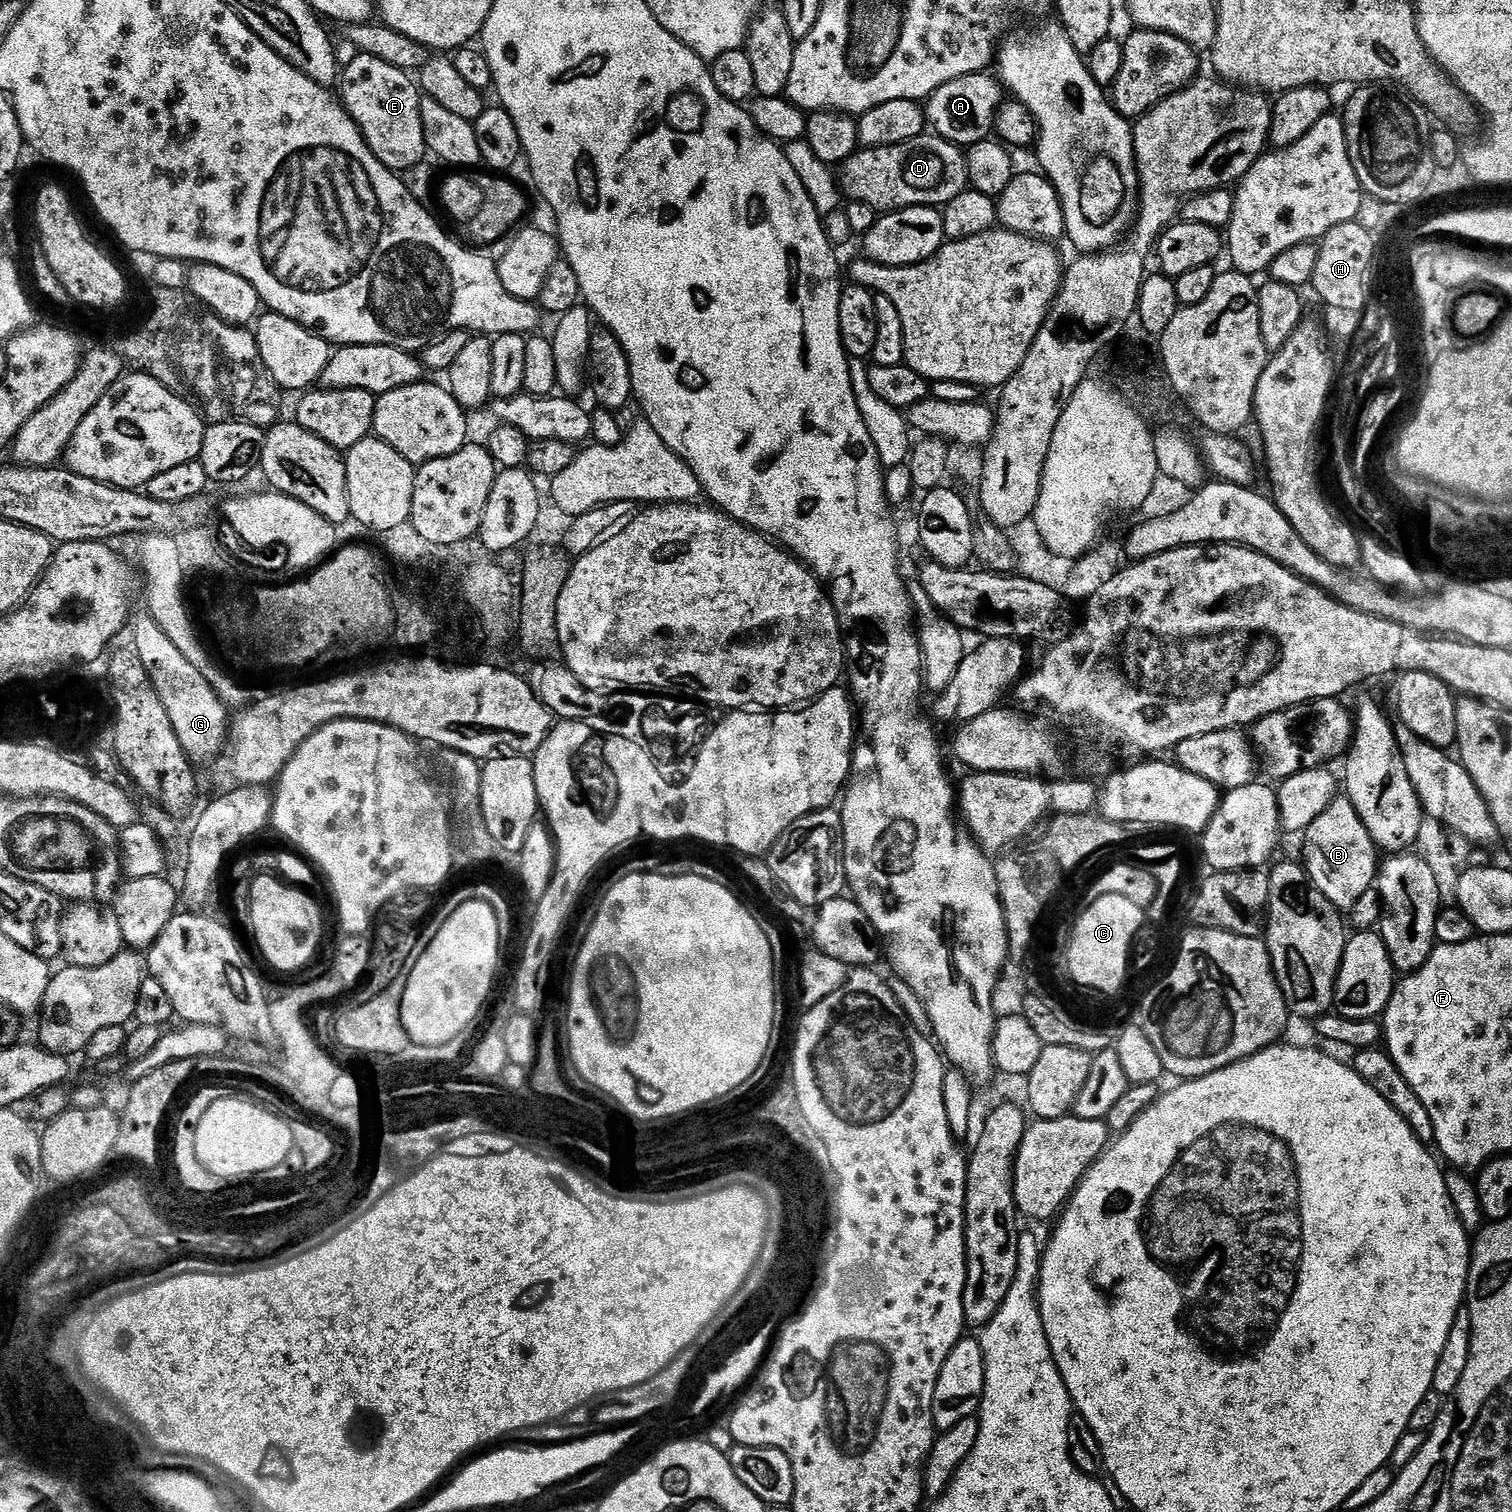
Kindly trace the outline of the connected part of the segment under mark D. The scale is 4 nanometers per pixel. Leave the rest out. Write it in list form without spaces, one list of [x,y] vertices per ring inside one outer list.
[[[935,134],[910,138],[900,145],[865,148],[842,165],[842,188],[852,200],[868,203],[877,213],[924,205],[943,206],[969,187],[965,149]]]

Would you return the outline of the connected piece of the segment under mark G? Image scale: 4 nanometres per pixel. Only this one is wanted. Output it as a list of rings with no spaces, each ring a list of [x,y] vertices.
[[[143,614],[134,624],[135,620],[131,625],[131,647],[142,658],[142,666],[146,666],[146,674],[150,674],[150,682],[154,690],[158,690],[158,698],[162,698],[162,706],[166,706],[166,714],[170,714],[170,722],[174,726],[174,734],[178,734],[178,742],[189,754],[219,753],[225,747],[228,737],[229,709],[215,696],[206,678],[182,656],[181,651],[174,646],[152,616]]]

